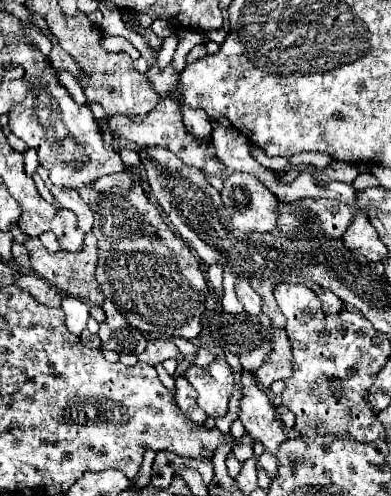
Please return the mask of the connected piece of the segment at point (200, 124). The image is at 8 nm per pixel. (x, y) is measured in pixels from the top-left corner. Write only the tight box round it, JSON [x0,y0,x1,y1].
[179,103,211,141]

